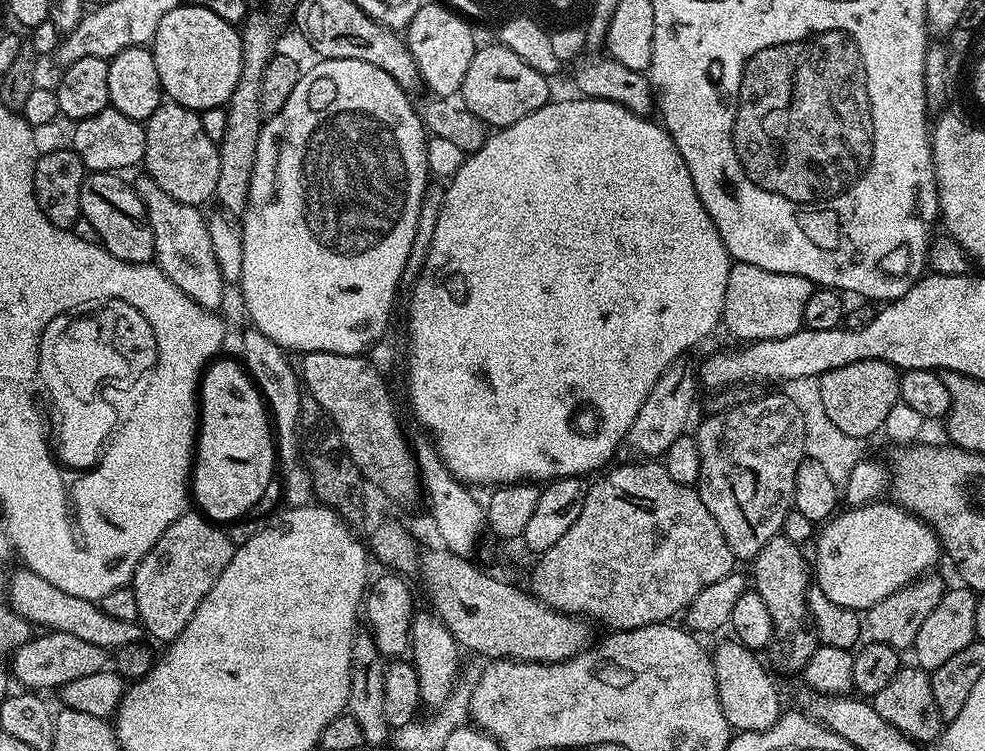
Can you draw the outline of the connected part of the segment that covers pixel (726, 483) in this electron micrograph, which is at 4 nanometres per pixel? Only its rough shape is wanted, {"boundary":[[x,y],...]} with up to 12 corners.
{"boundary":[[783,394],[705,417],[698,491],[733,557],[781,535],[806,458]]}

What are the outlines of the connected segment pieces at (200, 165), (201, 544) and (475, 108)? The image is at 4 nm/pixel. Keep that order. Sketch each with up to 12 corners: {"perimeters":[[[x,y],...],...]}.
{"perimeters":[[[162,102],[144,124],[143,171],[170,198],[204,206],[217,141],[200,113]],[[185,511],[130,581],[143,631],[182,634],[234,551]],[[477,47],[458,95],[499,130],[549,103],[549,77]]]}

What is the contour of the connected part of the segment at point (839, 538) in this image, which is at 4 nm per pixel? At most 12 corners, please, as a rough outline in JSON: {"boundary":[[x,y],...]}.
{"boundary":[[895,502],[815,537],[814,584],[870,609],[935,569],[940,539]]}

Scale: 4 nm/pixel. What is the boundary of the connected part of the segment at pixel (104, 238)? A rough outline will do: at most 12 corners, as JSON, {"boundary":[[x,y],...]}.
{"boundary":[[88,172],[80,215],[122,262],[155,257],[146,206],[115,172]]}

